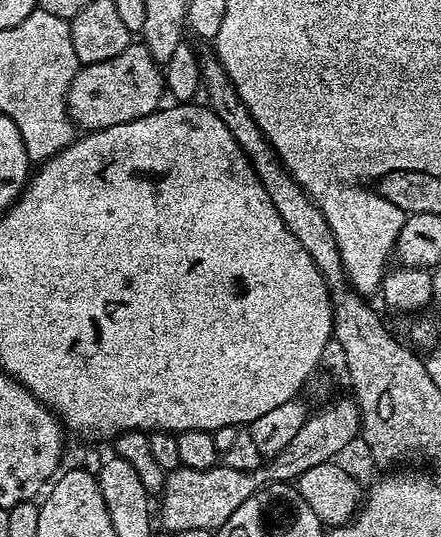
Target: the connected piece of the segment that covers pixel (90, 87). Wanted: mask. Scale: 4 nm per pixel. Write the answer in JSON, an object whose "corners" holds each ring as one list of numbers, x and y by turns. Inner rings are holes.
{"corners":[[131,44,112,60,79,69,68,88,66,113,75,127,83,131,107,130,112,124,128,124,128,120,148,116,159,109,163,105,162,94,164,98,164,74,159,63,146,46]]}

